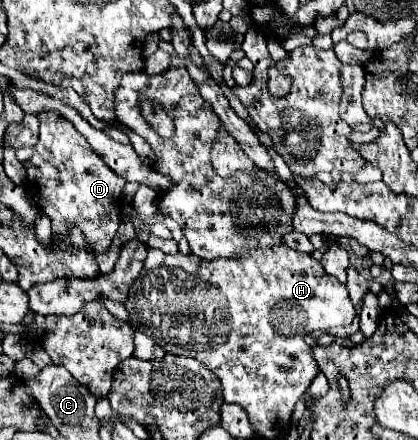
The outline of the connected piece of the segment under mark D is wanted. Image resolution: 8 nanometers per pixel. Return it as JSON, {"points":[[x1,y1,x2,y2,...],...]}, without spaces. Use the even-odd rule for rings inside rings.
{"points":[[53,110,39,112,39,142,33,150,33,156,23,166,31,194,37,206,51,218,53,232,63,234,63,230,79,226,91,248,97,254,105,252,121,224,121,192,125,180,91,150,67,118]]}

